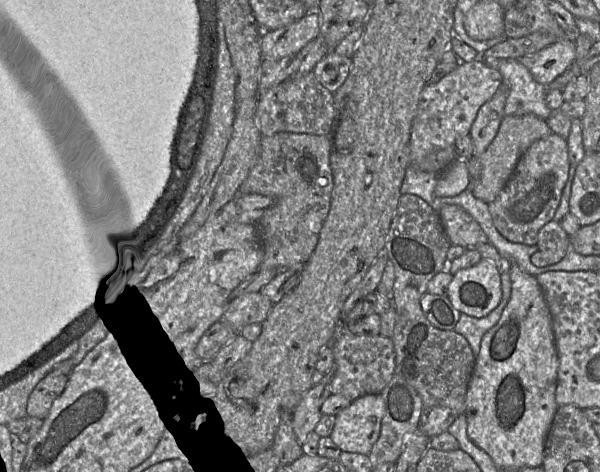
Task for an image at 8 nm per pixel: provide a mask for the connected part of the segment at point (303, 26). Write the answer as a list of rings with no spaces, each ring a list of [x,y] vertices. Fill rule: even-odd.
[[[317,11],[287,26],[263,31],[261,51],[264,59],[281,59],[297,55],[310,41],[320,36],[320,19]]]

